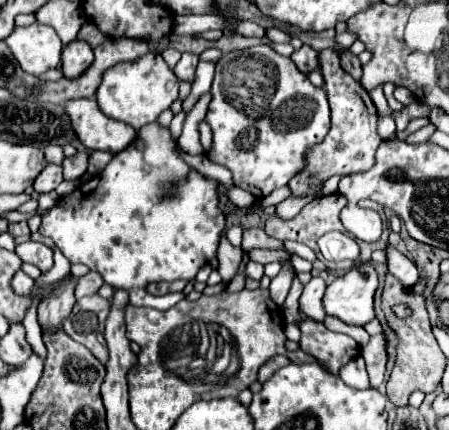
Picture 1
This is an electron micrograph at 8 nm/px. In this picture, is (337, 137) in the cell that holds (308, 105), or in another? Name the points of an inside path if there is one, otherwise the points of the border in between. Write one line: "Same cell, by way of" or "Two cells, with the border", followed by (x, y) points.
Two cells, with the border (288, 185), (289, 181), (305, 167), (305, 153), (311, 147), (322, 142), (330, 131), (331, 108), (326, 91), (323, 88)

